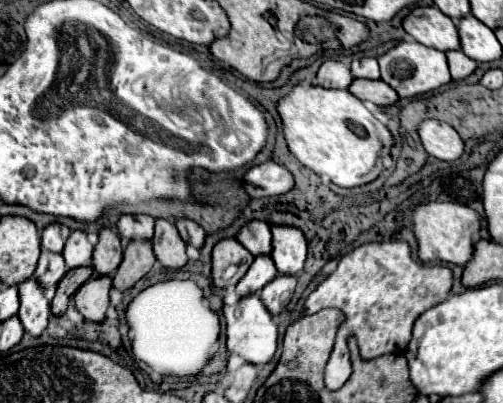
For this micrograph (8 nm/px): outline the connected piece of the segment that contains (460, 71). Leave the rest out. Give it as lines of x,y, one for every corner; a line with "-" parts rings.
459,50
447,52
447,60
449,60
449,68
451,68
453,80
463,80
463,78
471,76
475,72
475,68
479,66
479,62
473,62
469,56
461,54

